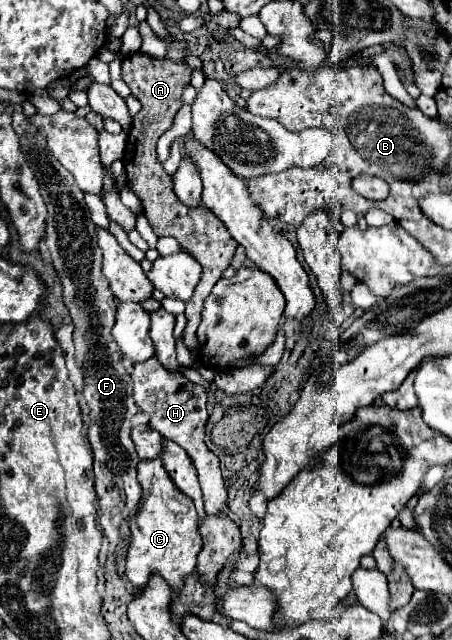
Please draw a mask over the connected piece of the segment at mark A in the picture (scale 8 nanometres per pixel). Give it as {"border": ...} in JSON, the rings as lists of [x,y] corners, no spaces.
{"border":[[[133,52],[123,58],[121,62],[121,80],[131,88],[131,94],[141,102],[141,112],[133,116],[133,124],[129,130],[129,142],[127,142],[127,154],[123,158],[125,174],[127,174],[127,188],[135,192],[135,196],[143,204],[143,212],[157,236],[173,236],[181,242],[181,248],[191,254],[201,266],[203,272],[201,280],[195,289],[195,294],[185,304],[185,316],[187,326],[183,330],[183,342],[187,348],[197,346],[197,326],[201,320],[203,300],[209,296],[213,284],[221,278],[221,272],[231,264],[231,258],[235,254],[237,242],[227,232],[225,224],[205,206],[189,208],[173,192],[171,176],[163,170],[161,162],[157,160],[155,144],[161,134],[165,134],[173,126],[173,118],[177,110],[181,108],[181,90],[191,78],[191,68],[185,64],[175,64],[171,60],[157,60],[151,58],[145,52]]]}

